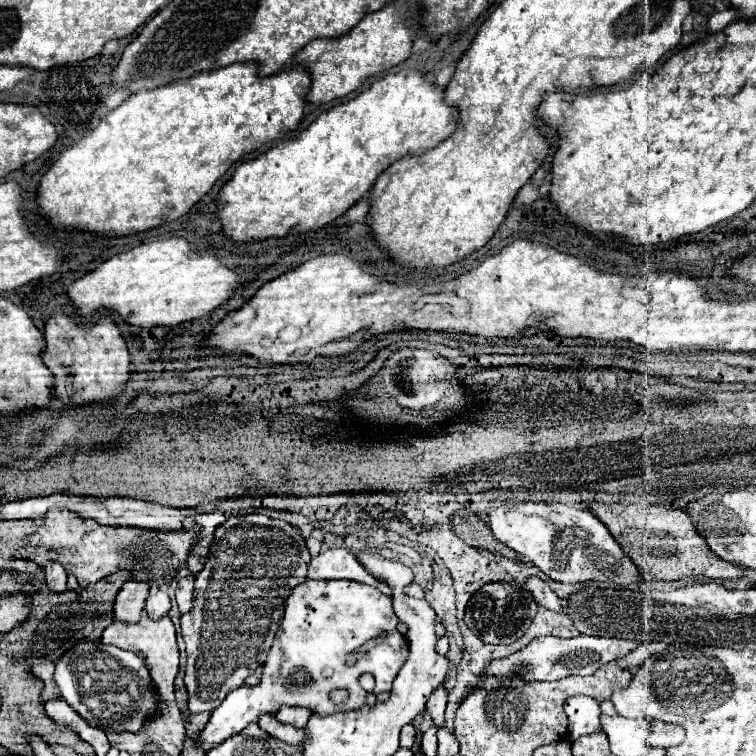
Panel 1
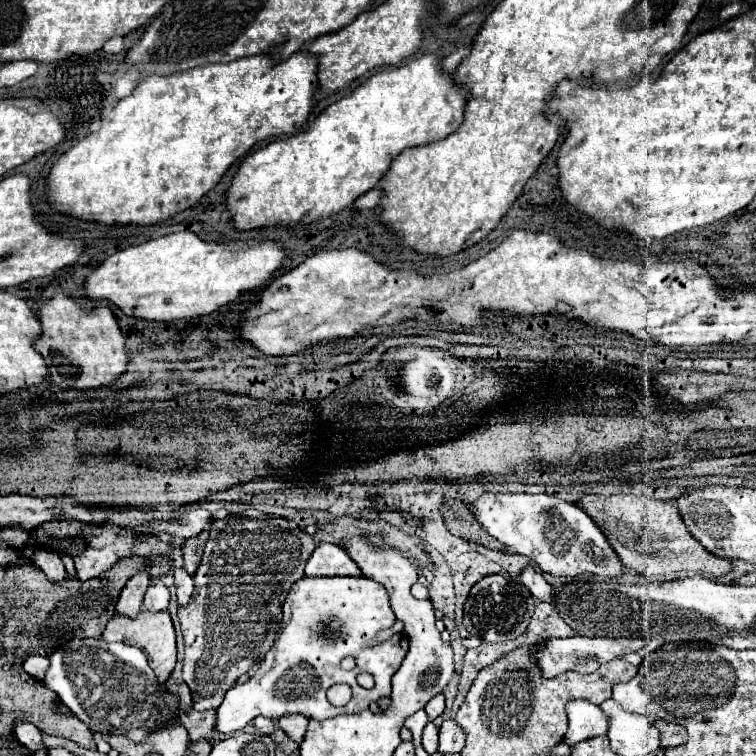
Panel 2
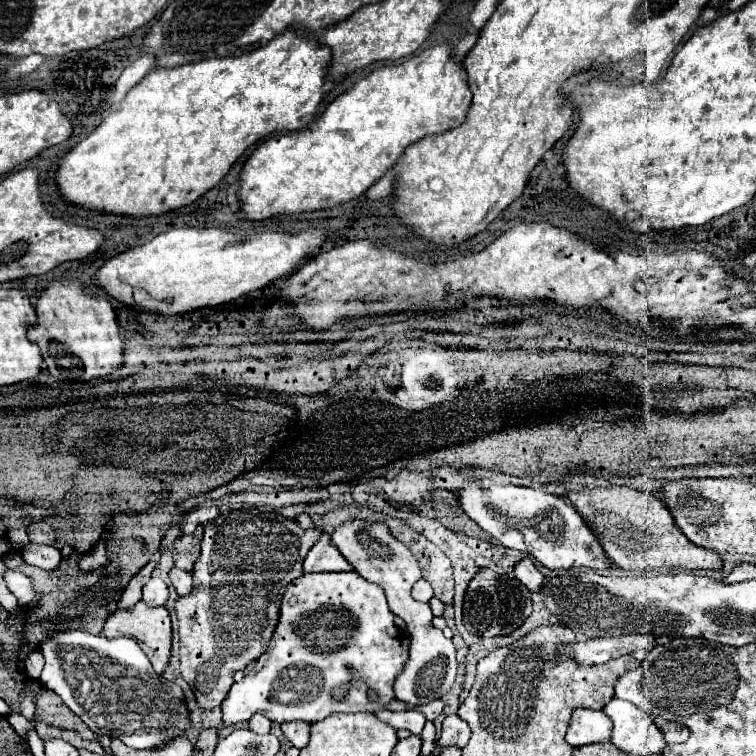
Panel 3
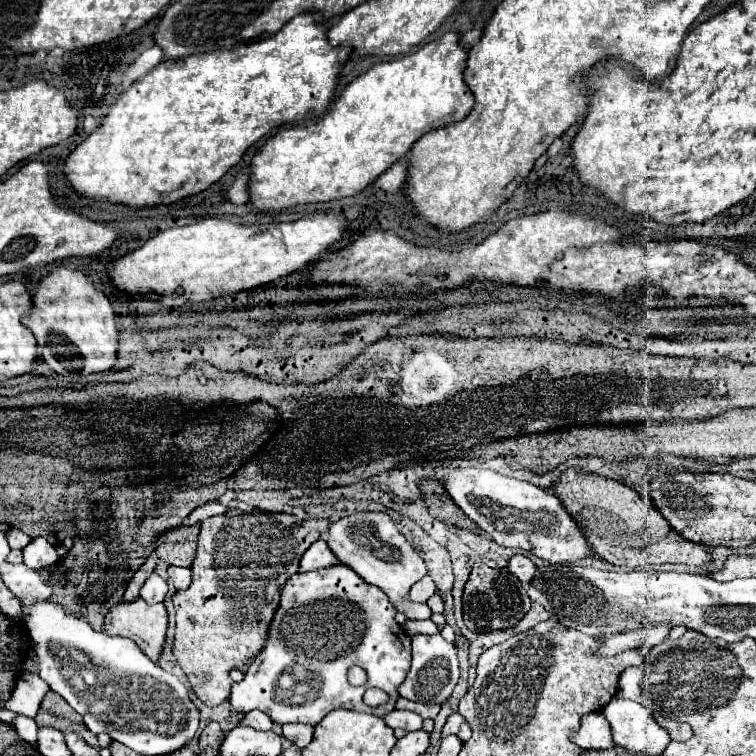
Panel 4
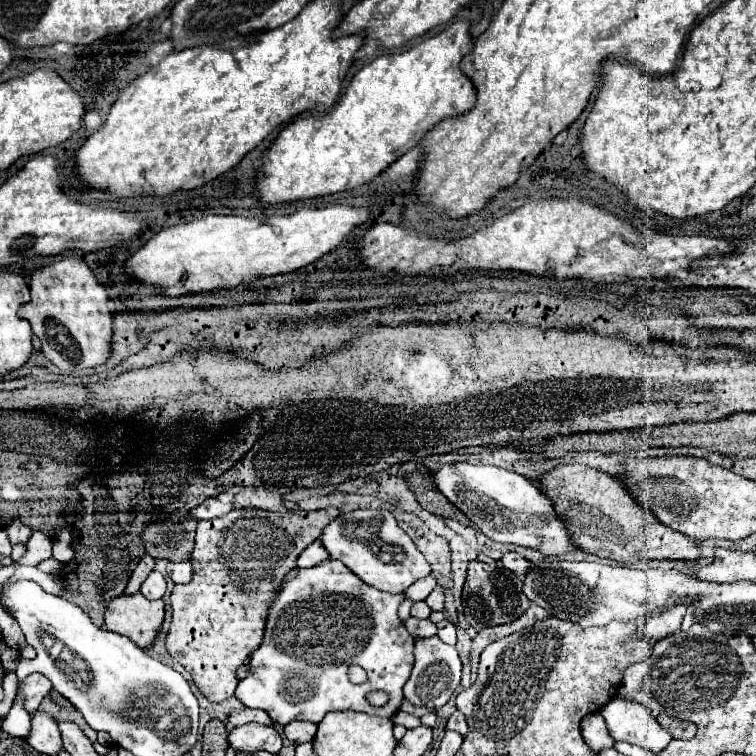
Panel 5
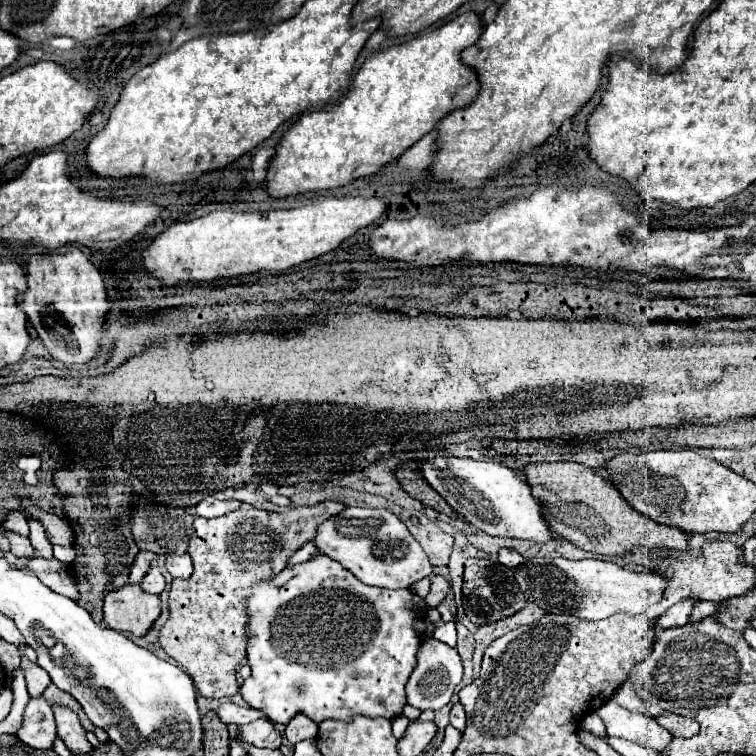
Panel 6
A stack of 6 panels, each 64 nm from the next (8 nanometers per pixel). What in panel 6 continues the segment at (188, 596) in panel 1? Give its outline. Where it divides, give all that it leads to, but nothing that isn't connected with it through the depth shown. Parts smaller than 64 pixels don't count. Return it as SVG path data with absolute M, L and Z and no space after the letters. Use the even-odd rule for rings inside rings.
M184 552L184 556L166 556L166 570L174 576L174 578L188 578L192 574L192 558L188 552Z

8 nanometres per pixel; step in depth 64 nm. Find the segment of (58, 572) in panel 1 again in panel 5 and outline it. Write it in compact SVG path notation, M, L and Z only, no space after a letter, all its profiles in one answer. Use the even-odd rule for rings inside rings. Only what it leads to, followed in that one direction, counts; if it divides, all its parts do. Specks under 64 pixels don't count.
M34 530L30 540L28 540L26 554L18 562L14 562L14 564L36 566L40 560L46 560L46 558L52 558L52 540L44 532Z

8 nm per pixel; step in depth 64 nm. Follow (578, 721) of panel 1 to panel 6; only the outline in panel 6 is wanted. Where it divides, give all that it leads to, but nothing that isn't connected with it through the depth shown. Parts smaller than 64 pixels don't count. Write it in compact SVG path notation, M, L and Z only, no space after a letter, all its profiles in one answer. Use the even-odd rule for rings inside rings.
M590 712L590 714L584 716L584 720L582 720L582 728L590 730L594 736L604 736L604 734L606 734L604 724L602 724L602 720L600 720L600 716L598 716L596 712Z

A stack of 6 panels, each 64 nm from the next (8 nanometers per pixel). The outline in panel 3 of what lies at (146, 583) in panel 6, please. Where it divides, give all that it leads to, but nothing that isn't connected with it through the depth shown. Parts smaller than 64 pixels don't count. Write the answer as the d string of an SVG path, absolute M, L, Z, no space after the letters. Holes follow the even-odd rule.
M154 574L150 578L150 582L142 588L142 600L148 606L162 606L162 604L166 604L166 600L168 600L168 586L164 584L164 580L158 574Z

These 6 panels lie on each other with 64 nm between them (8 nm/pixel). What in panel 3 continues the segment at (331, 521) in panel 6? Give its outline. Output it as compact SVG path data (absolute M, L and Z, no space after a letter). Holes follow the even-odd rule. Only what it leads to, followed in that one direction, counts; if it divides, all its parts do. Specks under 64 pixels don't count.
M348 520L332 532L332 544L336 546L336 550L340 550L340 554L348 560L348 564L352 564L352 568L360 576L364 576L368 582L378 584L386 592L390 610L406 622L406 630L410 634L410 658L406 662L404 672L396 678L396 698L404 700L410 706L428 704L432 700L442 698L454 686L456 680L456 650L452 640L448 640L442 634L442 630L432 626L434 614L430 606L416 602L410 596L412 586L422 578L422 566L418 564L416 556L404 542L394 538L390 526L380 520Z

